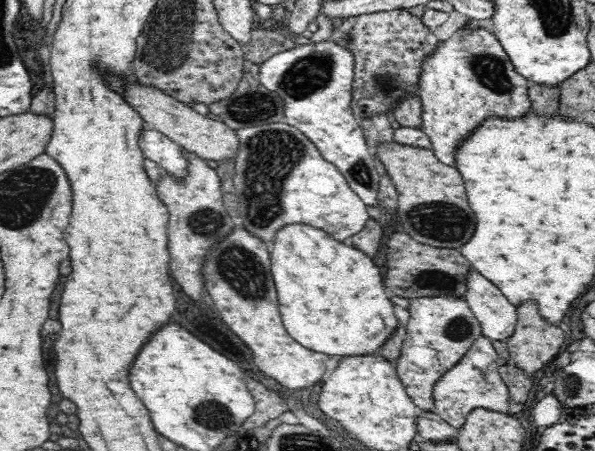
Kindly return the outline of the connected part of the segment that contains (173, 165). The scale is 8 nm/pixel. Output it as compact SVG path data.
M147 126L141 131L140 144L146 158L155 161L162 171L172 174L177 181L182 181L188 167L182 147L168 136Z

